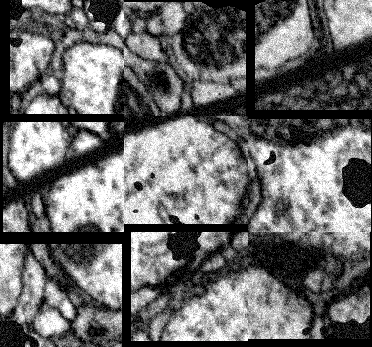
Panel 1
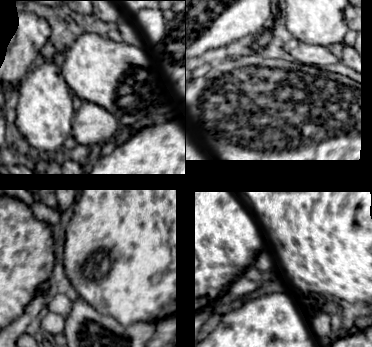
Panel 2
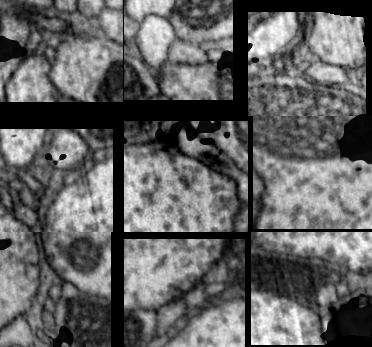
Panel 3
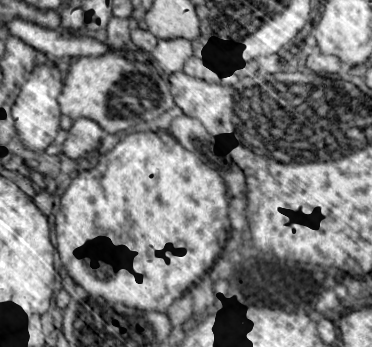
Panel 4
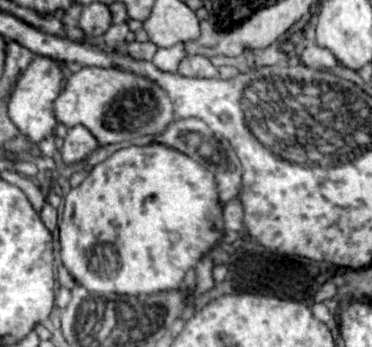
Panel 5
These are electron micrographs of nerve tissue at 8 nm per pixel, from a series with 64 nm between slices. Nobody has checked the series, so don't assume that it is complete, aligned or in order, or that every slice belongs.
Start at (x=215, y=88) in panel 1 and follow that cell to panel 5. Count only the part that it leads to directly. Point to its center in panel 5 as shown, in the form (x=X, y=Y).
(x=194, y=66)

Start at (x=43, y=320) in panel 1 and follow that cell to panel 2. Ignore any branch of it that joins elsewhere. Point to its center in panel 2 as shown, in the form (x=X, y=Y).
(x=54, y=323)

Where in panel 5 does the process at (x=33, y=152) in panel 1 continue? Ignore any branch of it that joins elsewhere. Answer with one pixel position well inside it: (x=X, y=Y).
(x=32, y=111)

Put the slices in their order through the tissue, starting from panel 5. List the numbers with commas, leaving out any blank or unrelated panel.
5, 4, 3, 2, 1

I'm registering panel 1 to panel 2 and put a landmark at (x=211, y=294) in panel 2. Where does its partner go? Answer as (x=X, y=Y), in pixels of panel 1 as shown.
(x=185, y=266)

